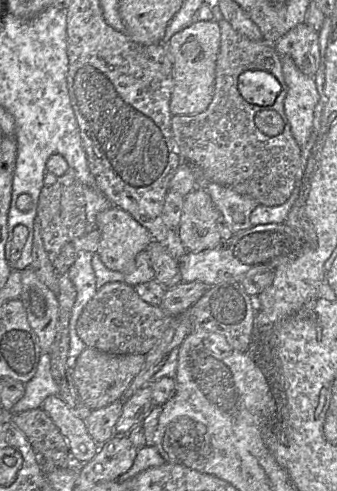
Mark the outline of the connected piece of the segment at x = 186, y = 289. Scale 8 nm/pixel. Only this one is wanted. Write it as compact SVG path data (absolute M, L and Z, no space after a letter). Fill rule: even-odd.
M199 281L180 282L167 288L160 307L170 316L178 317L196 303L208 286Z

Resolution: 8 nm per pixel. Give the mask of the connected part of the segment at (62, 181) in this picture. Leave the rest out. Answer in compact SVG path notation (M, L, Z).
M73 169L58 177L50 186L44 186L39 196L37 217L40 221L41 235L45 251L53 263L62 248L75 238L86 234L86 209L84 186Z

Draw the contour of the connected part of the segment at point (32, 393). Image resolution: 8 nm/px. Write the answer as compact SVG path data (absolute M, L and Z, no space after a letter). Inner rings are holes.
M42 352L35 375L25 384L24 396L12 407L9 415L40 408L50 395L59 395L59 386L51 373L50 355Z

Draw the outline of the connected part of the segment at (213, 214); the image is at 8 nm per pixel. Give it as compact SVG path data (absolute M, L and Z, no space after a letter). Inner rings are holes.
M204 186L185 195L177 234L187 251L201 252L221 242L217 226L219 213Z

